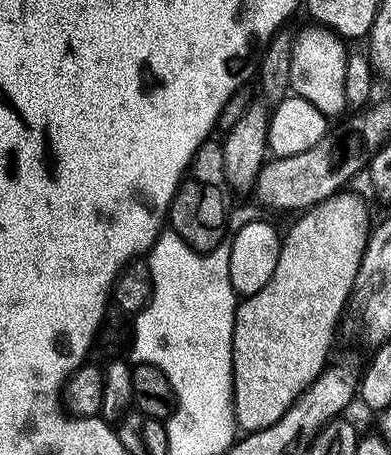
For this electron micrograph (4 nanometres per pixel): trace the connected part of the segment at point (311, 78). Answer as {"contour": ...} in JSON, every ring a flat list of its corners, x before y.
{"contour":[[310,26,295,37,293,46,293,67,291,75,291,90,300,96,328,118,339,116,348,111,349,105,345,96,345,62,349,55,349,48,340,37,329,28]]}

